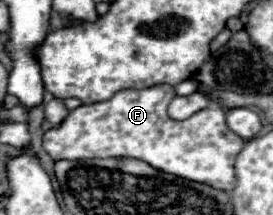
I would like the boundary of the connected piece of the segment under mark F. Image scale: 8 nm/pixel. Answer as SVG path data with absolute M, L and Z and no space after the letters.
M161 84L145 90L121 90L109 100L85 104L69 112L63 124L45 132L43 148L53 160L129 156L179 178L231 192L237 184L233 162L243 148L243 140L229 130L225 110L207 106L183 122L171 120L167 106L173 96L173 86Z

